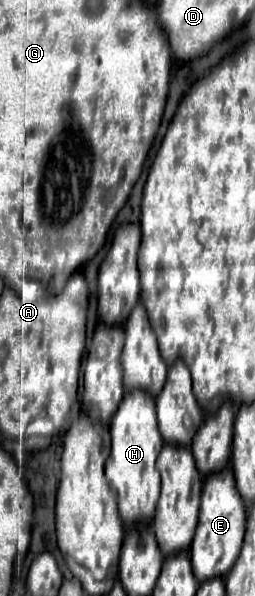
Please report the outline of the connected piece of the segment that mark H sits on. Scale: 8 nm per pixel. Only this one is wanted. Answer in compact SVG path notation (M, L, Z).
M143 391L125 393L119 403L119 411L115 411L111 419L111 457L107 461L107 477L117 491L119 513L127 525L139 523L139 519L153 519L157 499L159 499L159 471L155 467L157 455L163 445L163 437L157 429L155 419L155 399L151 395L143 395Z

